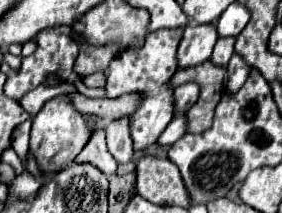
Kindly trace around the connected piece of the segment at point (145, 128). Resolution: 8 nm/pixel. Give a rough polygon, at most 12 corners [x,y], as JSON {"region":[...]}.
{"region":[[182,29],[146,35],[138,53],[108,67],[108,97],[140,91],[134,151],[146,151],[172,121],[170,77]]}

